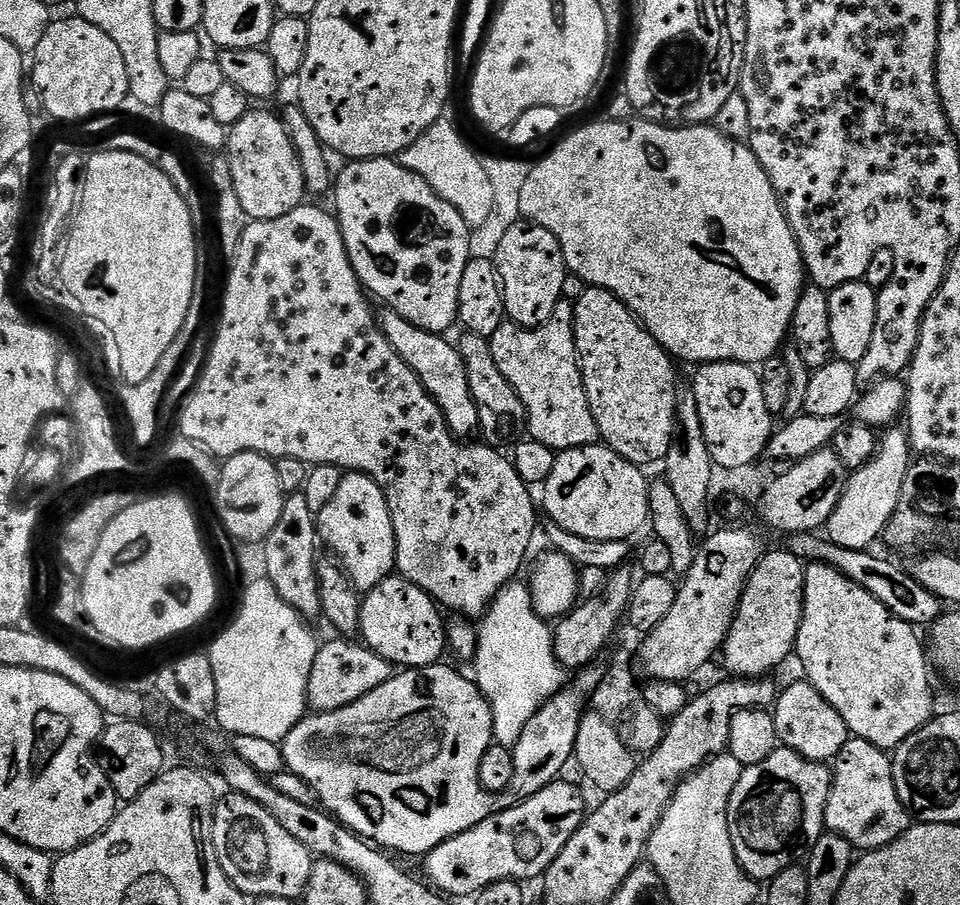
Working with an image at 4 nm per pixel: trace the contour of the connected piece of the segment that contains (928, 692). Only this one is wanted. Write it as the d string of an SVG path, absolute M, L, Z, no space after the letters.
M809 563L805 567L804 613L798 630L794 656L795 659L800 659L800 664L804 667L805 672L803 672L803 675L808 683L818 690L818 694L822 694L822 698L826 698L826 702L830 702L830 706L834 706L834 710L838 710L838 714L842 714L842 722L846 722L849 733L855 739L865 740L885 750L894 750L906 738L910 738L910 734L914 734L922 726L926 726L929 720L932 719L934 709L932 709L932 680L928 677L928 672L930 673L929 656L926 651L925 641L919 634L921 633L913 625L907 624L902 618L892 614L890 609L887 609L882 602L878 602L878 599L874 598L873 594L867 593L862 586L852 582L846 574L842 574L826 564Z

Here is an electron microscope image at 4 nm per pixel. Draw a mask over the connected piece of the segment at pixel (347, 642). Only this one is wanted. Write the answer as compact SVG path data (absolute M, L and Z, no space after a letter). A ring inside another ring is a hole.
M348 638L335 639L329 644L321 643L316 649L314 670L310 674L308 687L308 706L313 713L342 710L342 706L350 706L366 698L370 690L378 690L378 686L382 686L382 682L394 674L394 666L363 643L352 644L356 642Z

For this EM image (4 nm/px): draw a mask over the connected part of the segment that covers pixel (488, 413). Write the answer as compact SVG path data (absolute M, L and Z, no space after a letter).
M464 332L458 340L458 347L462 354L462 362L466 362L466 378L470 378L470 390L474 394L474 402L478 406L480 419L479 435L483 443L497 449L507 449L525 439L528 430L528 415L522 398L506 382L506 374L498 370L498 362L494 362L494 354L489 337L479 336L473 332Z

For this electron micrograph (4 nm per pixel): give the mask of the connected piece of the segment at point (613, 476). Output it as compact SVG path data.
M597 442L586 446L585 448L571 448L565 452L559 453L554 462L554 474L550 474L550 478L542 486L544 492L544 504L542 500L542 508L548 511L547 519L556 523L562 530L569 531L570 534L582 535L583 538L590 539L606 539L606 540L627 540L633 539L632 535L639 530L640 527L649 523L648 519L648 486L650 483L649 477L644 477L639 467L632 464L629 460L623 460L617 452L612 451L611 448L605 446L603 443Z

